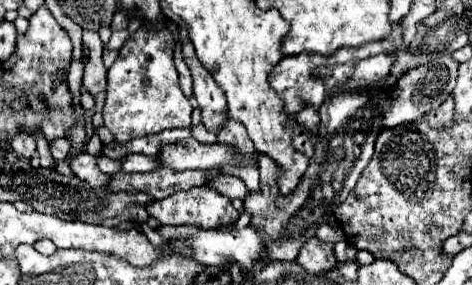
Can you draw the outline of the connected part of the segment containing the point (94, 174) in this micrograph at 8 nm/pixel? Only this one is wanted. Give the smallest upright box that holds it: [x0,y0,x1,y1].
[69,153,109,187]

